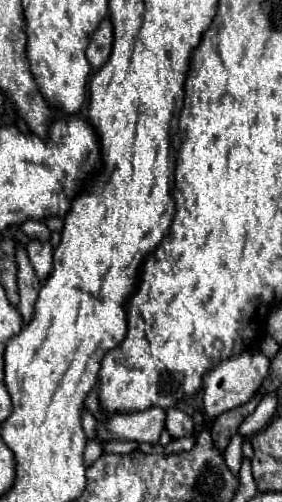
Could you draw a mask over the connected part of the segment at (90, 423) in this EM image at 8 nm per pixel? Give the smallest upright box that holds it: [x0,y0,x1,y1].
[83,411,97,441]

